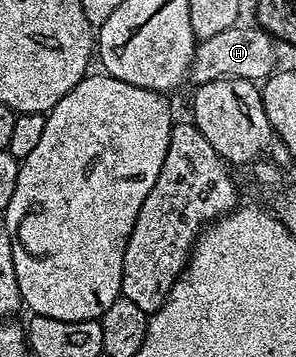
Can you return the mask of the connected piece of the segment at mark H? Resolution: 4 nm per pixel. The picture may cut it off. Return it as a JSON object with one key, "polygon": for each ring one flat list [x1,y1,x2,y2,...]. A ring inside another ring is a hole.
{"polygon":[[238,24,225,28,225,32,216,32,213,36,202,39,196,45,195,55,191,61,189,78,195,86,209,84,209,80,225,80,226,78,240,78,258,83,266,80,275,73,276,39,258,25,240,26]]}

